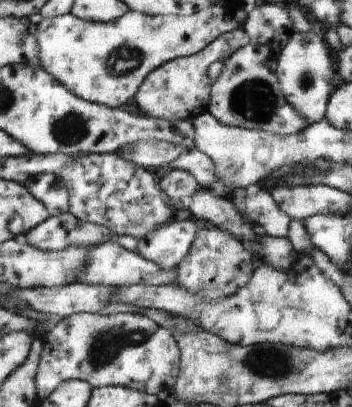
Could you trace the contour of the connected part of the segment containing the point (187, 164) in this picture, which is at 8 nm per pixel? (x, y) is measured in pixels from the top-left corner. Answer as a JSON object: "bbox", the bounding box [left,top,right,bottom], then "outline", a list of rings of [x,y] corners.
{"bbox":[167,148,216,188],"outline":[[[198,148],[183,151],[167,166],[171,169],[181,169],[191,173],[196,179],[198,179],[201,187],[207,188],[208,184],[212,183],[216,179],[212,158],[209,158]]]}

